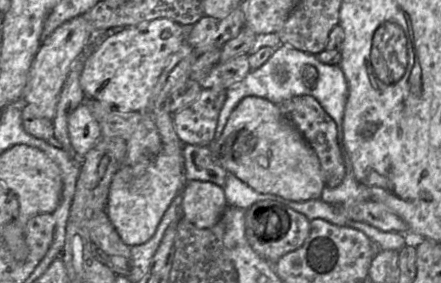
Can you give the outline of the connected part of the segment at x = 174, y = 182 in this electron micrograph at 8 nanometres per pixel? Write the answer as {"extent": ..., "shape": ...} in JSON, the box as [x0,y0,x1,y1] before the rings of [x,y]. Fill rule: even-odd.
{"extent":[106,150,185,247],"shape":[[[164,150],[139,164],[124,166],[113,176],[108,193],[106,213],[118,233],[129,247],[150,240],[170,204],[185,186],[184,156]]]}

